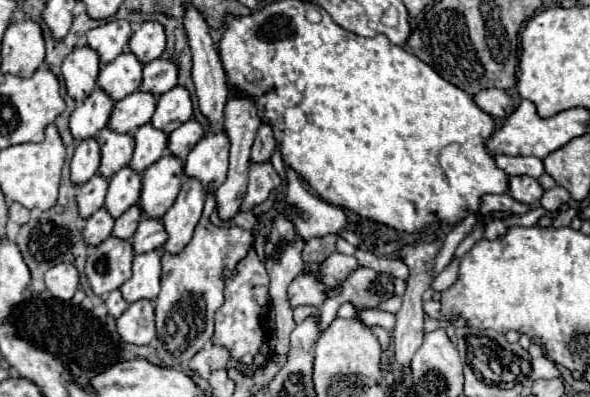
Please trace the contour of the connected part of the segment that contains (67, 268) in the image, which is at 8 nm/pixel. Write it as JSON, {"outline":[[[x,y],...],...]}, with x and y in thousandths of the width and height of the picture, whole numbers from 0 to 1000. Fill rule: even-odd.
{"outline":[[[103,660],[100,670],[80,680],[76,720],[93,751],[120,756],[134,725],[134,685],[127,670],[120,670],[120,660]]]}

